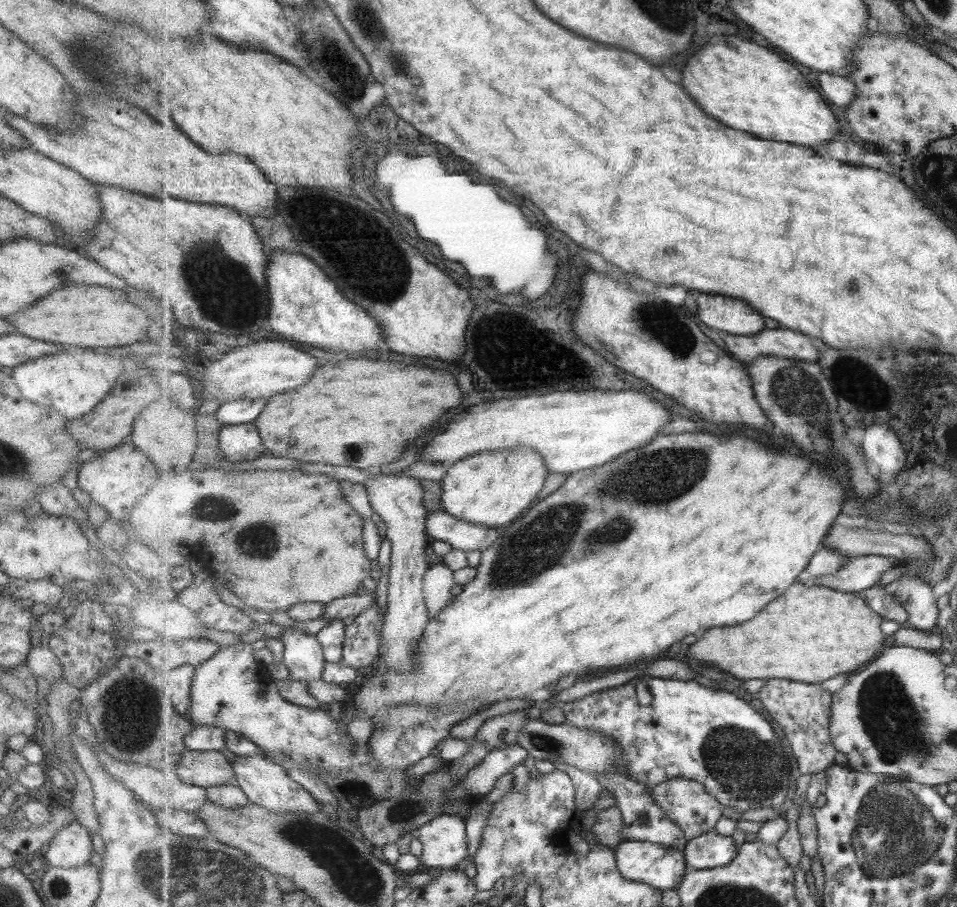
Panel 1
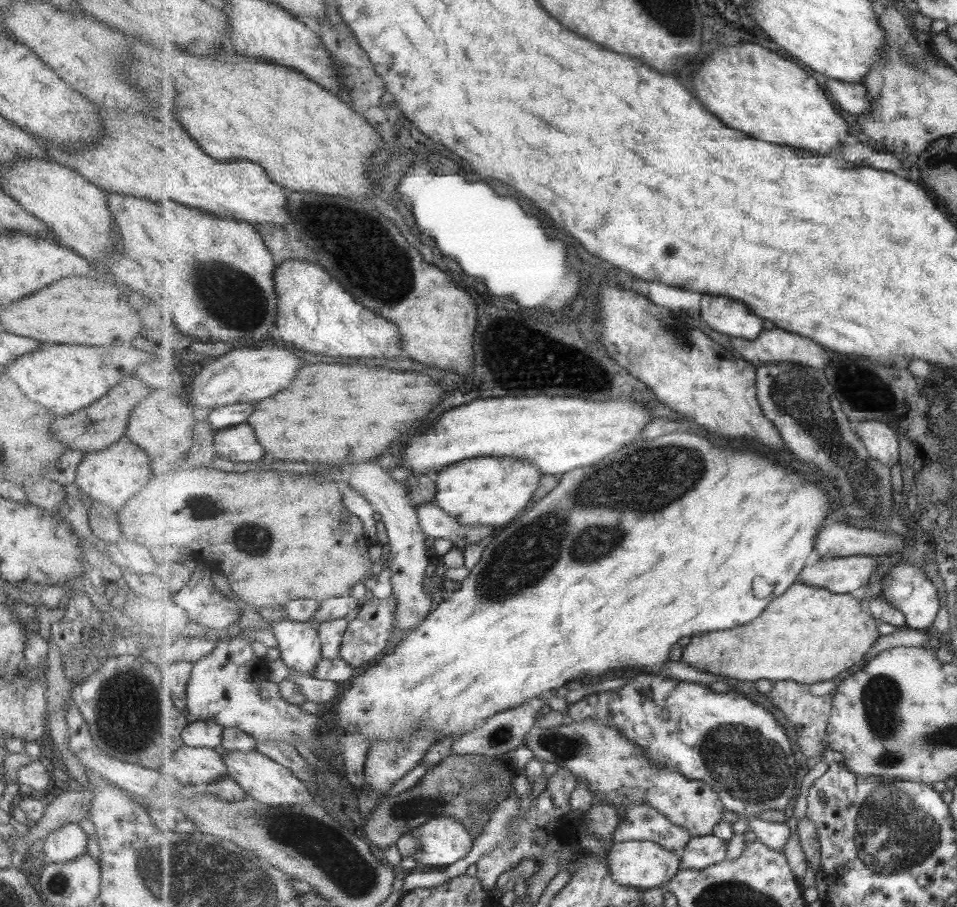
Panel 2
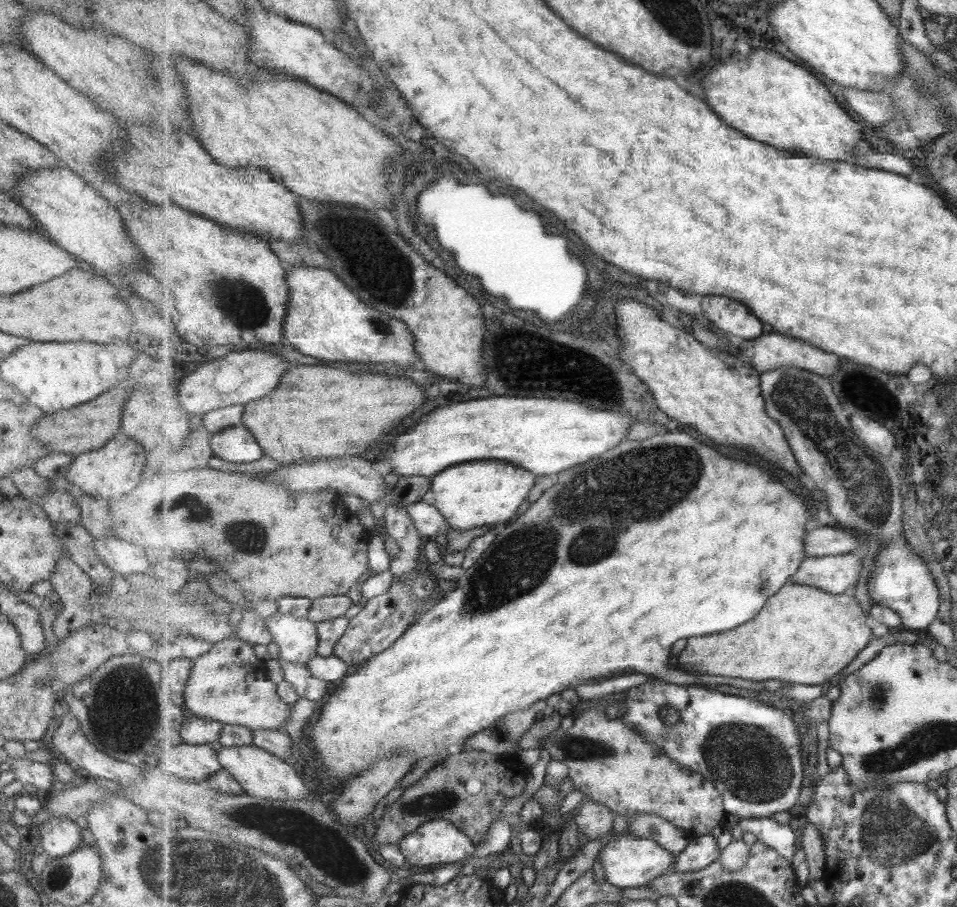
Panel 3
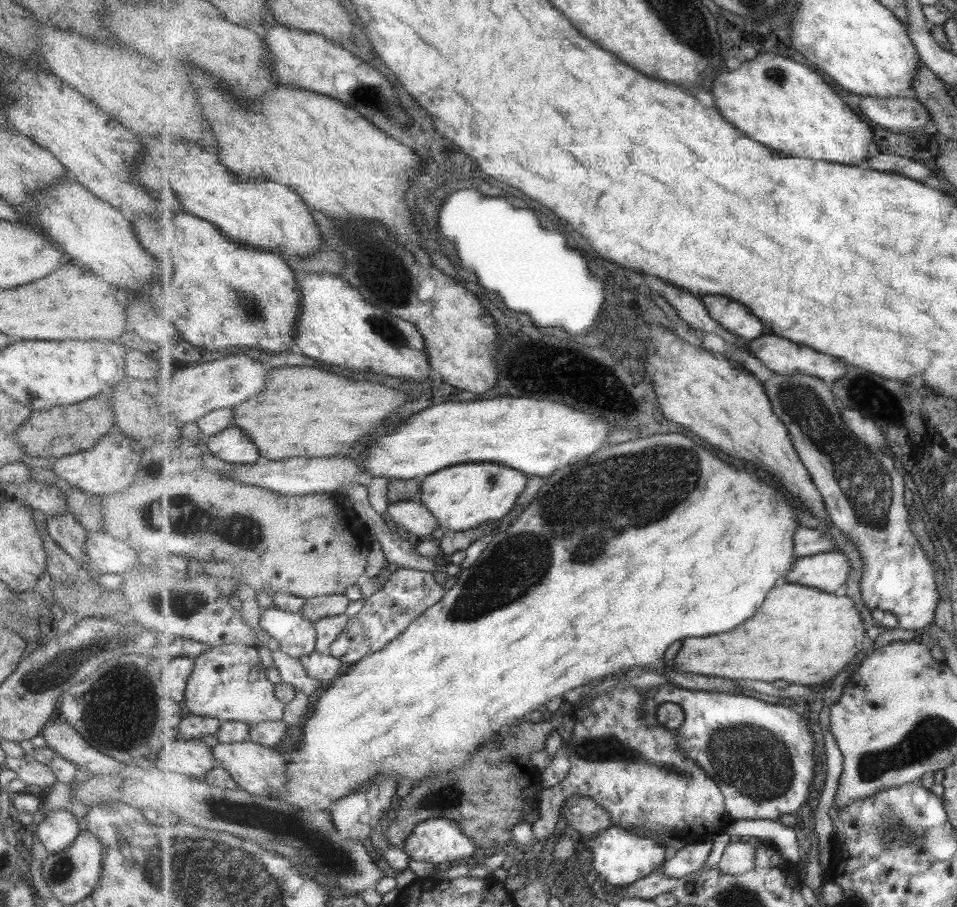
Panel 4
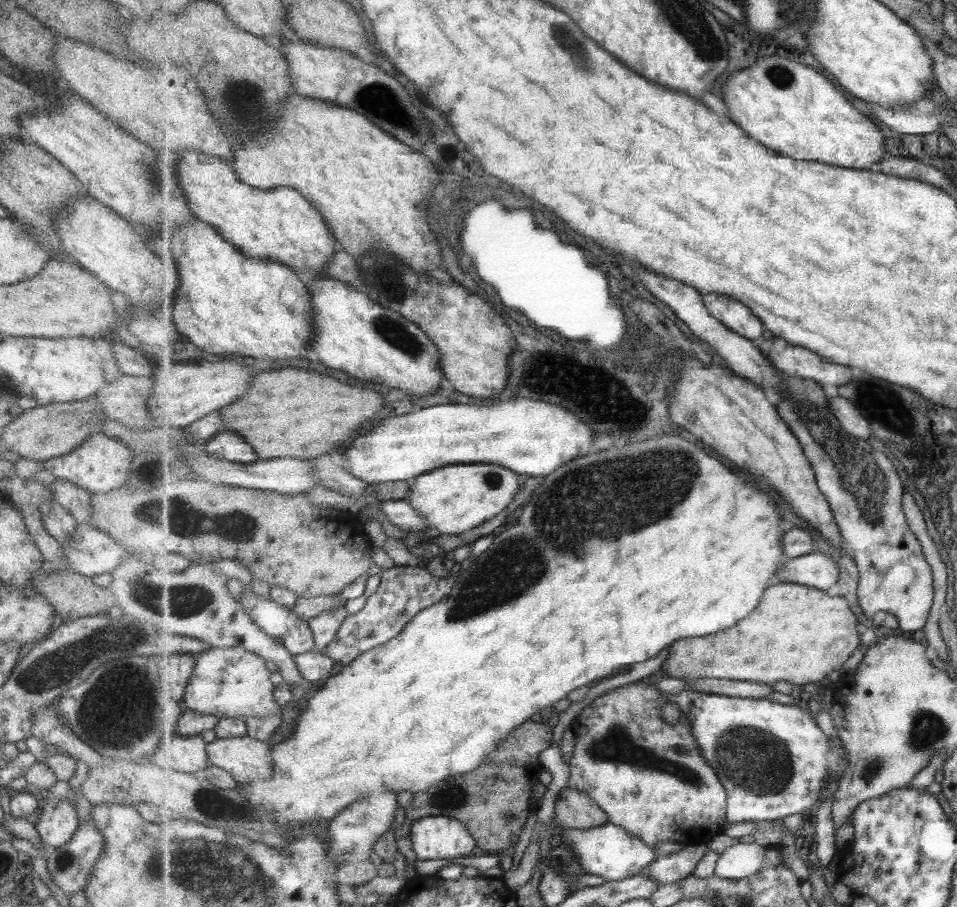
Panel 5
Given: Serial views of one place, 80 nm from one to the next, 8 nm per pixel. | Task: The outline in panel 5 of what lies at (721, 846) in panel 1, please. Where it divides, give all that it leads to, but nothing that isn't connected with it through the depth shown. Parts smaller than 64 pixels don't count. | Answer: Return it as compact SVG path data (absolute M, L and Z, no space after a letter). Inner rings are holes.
M707 844L684 846L677 853L655 859L642 874L656 880L659 884L677 883L692 875L699 861L709 850Z

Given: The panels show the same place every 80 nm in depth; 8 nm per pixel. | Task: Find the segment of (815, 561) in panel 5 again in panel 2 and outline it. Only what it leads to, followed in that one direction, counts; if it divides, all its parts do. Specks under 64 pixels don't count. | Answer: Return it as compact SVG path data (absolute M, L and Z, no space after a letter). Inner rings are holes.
M871 556L823 559L807 566L799 581L837 594L859 594L866 586L871 572L876 570Z

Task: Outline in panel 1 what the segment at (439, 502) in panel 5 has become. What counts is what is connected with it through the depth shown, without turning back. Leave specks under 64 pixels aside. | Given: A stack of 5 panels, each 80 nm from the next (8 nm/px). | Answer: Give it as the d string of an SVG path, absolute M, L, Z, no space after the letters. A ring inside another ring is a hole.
M517 446L516 448L501 450L501 452L483 452L479 456L473 456L473 462L469 458L457 462L449 472L445 473L445 478L442 480L442 501L445 511L455 519L472 524L489 527L511 524L515 518L519 518L523 514L523 510L529 508L529 504L537 502L537 494L545 486L547 474L550 472L548 465L545 464L544 457L539 456L539 454L529 446Z

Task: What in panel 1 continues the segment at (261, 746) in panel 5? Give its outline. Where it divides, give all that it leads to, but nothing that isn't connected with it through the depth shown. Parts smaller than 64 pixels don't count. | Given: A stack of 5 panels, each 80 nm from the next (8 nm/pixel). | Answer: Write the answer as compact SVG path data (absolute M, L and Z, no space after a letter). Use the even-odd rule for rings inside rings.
M264 754L238 756L238 759L232 762L232 765L235 768L235 783L240 785L251 803L282 813L299 811L315 814L322 810L319 808L320 804L308 792L308 789L295 782L284 766Z

